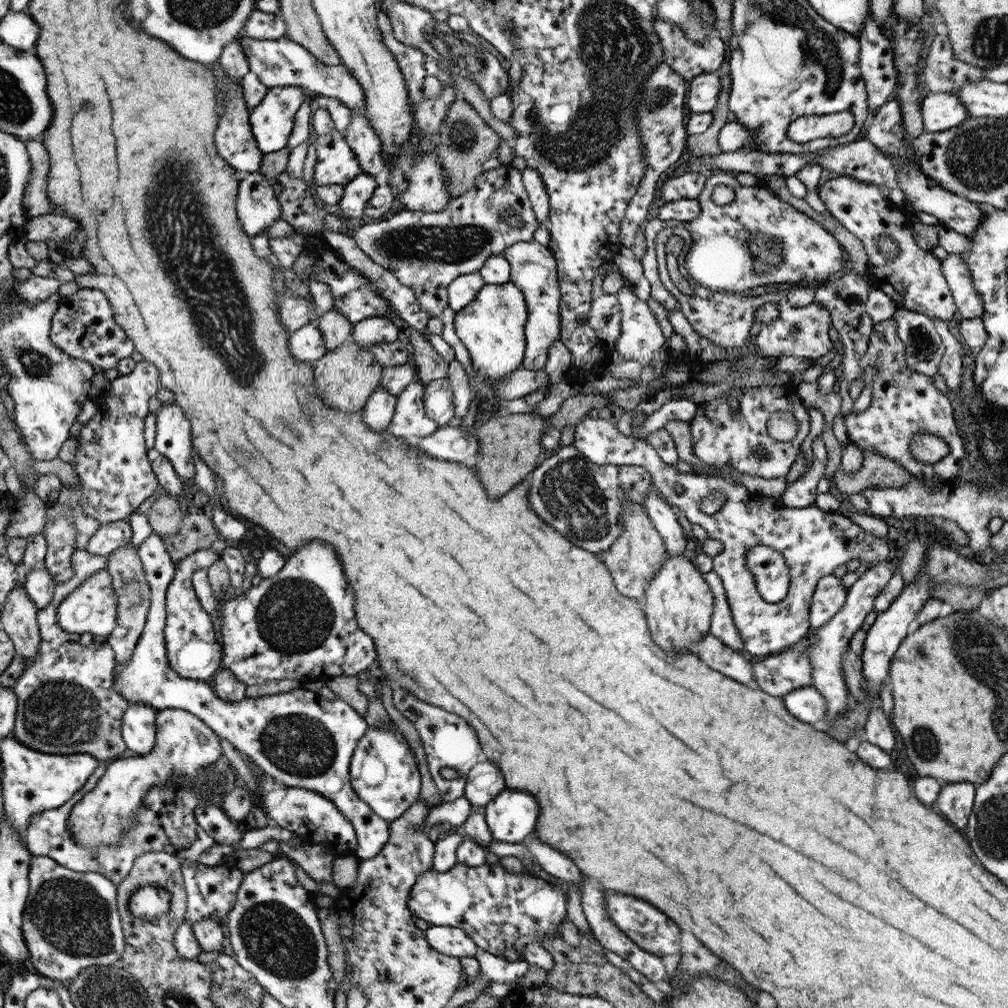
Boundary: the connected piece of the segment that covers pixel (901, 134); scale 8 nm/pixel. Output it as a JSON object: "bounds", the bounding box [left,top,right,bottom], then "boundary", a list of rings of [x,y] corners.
{"bounds":[866,99,984,237],"boundary":[[[891,99],[882,108],[878,108],[872,116],[870,126],[866,128],[866,138],[884,154],[893,158],[896,178],[899,182],[898,187],[904,191],[905,202],[913,206],[914,213],[917,211],[927,212],[936,216],[940,225],[954,230],[957,234],[967,237],[974,235],[974,231],[980,227],[984,218],[984,209],[967,198],[944,190],[921,171],[919,164],[917,164],[917,158],[913,156],[913,146],[911,146],[913,139],[909,138],[903,130],[901,106],[898,101]]]}

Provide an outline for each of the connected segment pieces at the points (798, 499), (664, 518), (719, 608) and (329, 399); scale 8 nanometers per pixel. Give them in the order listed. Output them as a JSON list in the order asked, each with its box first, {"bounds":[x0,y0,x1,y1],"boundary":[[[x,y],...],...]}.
[{"bounds":[780,438,828,508],"boundary":[[[821,438],[812,442],[814,461],[811,468],[803,473],[796,481],[787,485],[780,501],[788,508],[804,508],[814,505],[817,496],[817,487],[824,481],[823,472],[828,461],[828,453]]]},{"bounds":[643,491,688,557],"boundary":[[[650,491],[646,493],[643,504],[653,525],[663,538],[667,554],[670,557],[684,556],[688,538],[682,530],[678,516],[672,511],[672,506]]]},{"bounds":[703,571,746,654],"boundary":[[[714,571],[704,573],[703,577],[714,595],[713,615],[708,633],[742,654],[746,646],[734,624],[722,579]]]},{"bounds":[314,340,383,412],"boundary":[[[354,340],[341,344],[314,362],[316,394],[326,406],[340,412],[362,410],[375,388],[381,384],[383,366],[370,350],[356,344]]]}]

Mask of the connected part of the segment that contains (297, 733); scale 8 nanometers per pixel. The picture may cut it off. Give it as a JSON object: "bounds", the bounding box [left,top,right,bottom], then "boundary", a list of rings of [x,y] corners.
{"bounds":[115,533,390,858],"boundary":[[[154,533],[137,547],[137,554],[150,585],[151,605],[130,660],[121,669],[117,667],[115,690],[130,705],[144,703],[158,712],[166,709],[191,711],[272,778],[286,786],[306,787],[331,799],[340,810],[344,810],[344,814],[348,814],[348,818],[352,818],[359,843],[354,850],[356,858],[374,858],[388,842],[390,822],[360,799],[351,785],[352,758],[359,741],[370,730],[364,716],[342,699],[325,700],[317,692],[303,687],[274,696],[246,697],[230,703],[220,699],[205,681],[184,678],[170,665],[163,634],[167,622],[167,590],[175,578],[175,562],[162,536]]]}

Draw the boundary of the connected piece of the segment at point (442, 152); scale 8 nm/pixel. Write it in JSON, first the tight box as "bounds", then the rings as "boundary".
{"bounds":[436,99,500,198],"boundary":[[[464,99],[457,100],[450,105],[449,113],[439,130],[440,146],[436,147],[439,159],[445,168],[447,189],[451,198],[464,194],[479,170],[484,170],[482,164],[491,156],[496,155],[500,138],[498,134],[478,115]]]}

